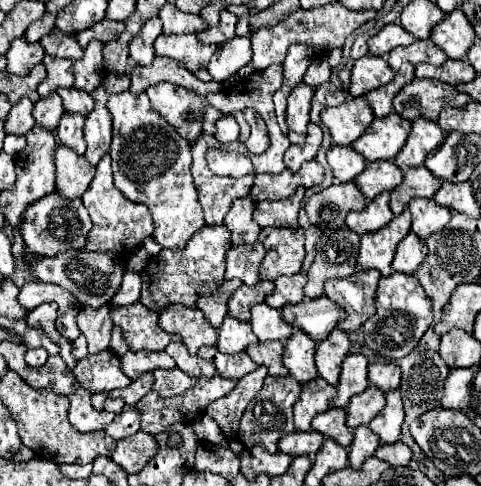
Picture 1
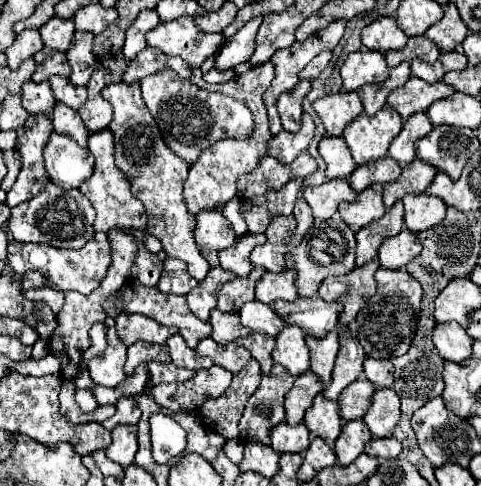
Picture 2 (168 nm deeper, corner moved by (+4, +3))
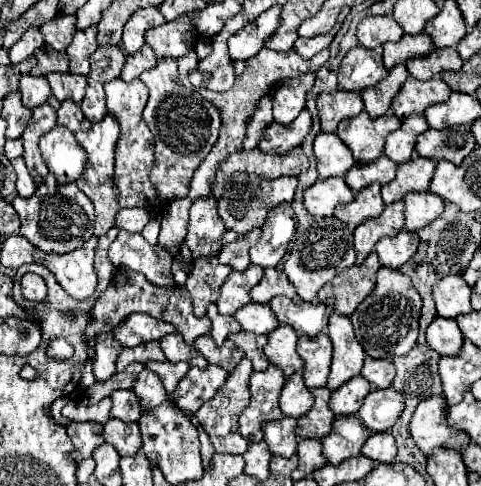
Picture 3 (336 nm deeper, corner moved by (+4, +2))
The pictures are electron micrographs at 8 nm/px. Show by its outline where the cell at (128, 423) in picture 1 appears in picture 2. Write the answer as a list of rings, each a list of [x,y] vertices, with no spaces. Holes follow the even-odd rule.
[[[121,397],[117,403],[115,403],[117,411],[113,417],[109,417],[103,427],[105,429],[113,429],[115,425],[137,425],[139,417],[141,417],[141,411],[137,409],[137,403],[133,397]]]

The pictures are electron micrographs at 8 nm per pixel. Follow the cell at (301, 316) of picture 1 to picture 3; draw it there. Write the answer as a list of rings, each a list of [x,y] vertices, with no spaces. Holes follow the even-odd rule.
[[[275,296],[269,306],[273,308],[281,324],[289,324],[297,334],[305,334],[311,338],[315,334],[327,332],[327,322],[333,314],[331,306],[325,302],[303,302],[299,298],[289,300],[283,296]]]

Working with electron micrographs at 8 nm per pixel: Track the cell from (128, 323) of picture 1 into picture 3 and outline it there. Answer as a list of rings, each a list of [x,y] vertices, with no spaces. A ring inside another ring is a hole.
[[[131,314],[115,330],[113,336],[121,346],[137,346],[149,340],[161,340],[165,334],[175,332],[175,326],[155,320],[149,314]]]

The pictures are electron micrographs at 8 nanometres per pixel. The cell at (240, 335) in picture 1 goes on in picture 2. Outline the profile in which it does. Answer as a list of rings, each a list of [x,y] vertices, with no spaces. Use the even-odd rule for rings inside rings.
[[[213,309],[209,323],[213,325],[211,337],[221,345],[229,343],[229,341],[235,341],[239,337],[247,337],[251,333],[251,329],[241,325],[237,313],[221,313],[219,309]]]

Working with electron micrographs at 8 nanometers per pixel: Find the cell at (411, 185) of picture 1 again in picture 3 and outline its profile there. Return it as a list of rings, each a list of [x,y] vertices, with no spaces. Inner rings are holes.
[[[415,158],[397,168],[397,178],[381,186],[383,202],[393,204],[409,192],[427,192],[437,162],[429,158]]]

